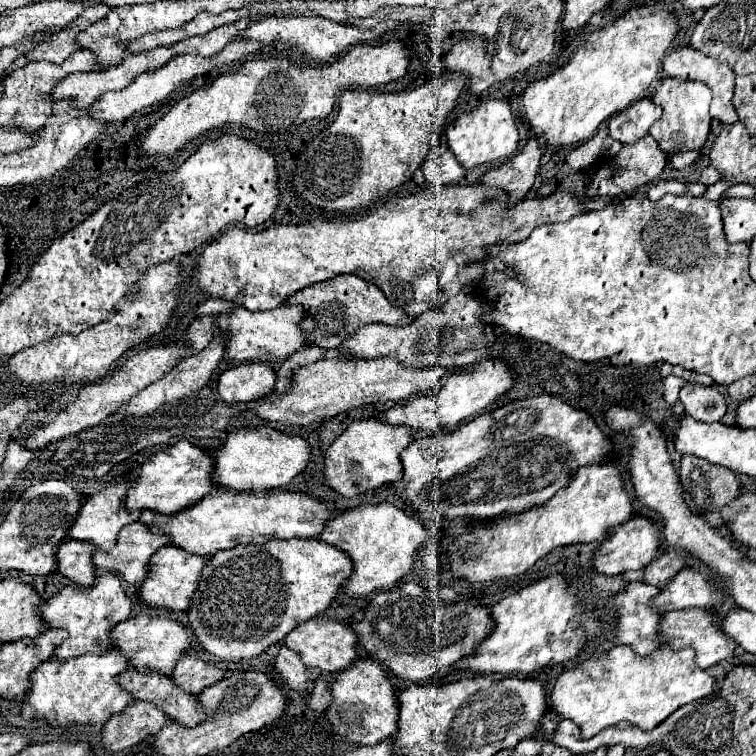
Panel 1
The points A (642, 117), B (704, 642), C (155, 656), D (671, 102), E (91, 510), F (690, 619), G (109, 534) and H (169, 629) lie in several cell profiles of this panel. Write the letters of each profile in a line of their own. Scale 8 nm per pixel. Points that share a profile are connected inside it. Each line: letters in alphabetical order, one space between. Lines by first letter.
A
B F
C H
D
E G

